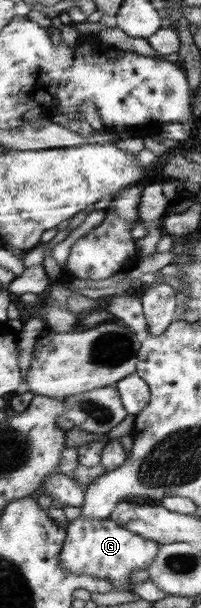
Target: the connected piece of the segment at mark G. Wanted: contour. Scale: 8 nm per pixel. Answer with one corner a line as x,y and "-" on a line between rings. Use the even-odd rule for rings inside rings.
81,516
68,523
66,532
66,543
60,554
61,568
76,574
106,578
118,592
127,590
132,572
148,569
161,547
160,543
138,536
110,518
100,520

